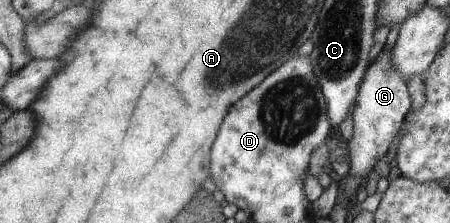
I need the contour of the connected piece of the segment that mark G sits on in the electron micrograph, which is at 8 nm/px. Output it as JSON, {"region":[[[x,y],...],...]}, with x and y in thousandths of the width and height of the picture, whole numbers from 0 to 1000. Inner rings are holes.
{"region":[[[849,215],[833,260],[818,278],[789,430],[789,484],[780,507],[782,619],[769,632],[769,664],[780,691],[778,753],[773,780],[749,812],[751,870],[756,865],[771,910],[778,879],[791,870],[791,852],[829,762],[831,735],[858,691],[876,628],[871,587],[884,583],[911,484],[911,426],[902,372],[876,314],[867,260],[871,260],[871,215]]]}

